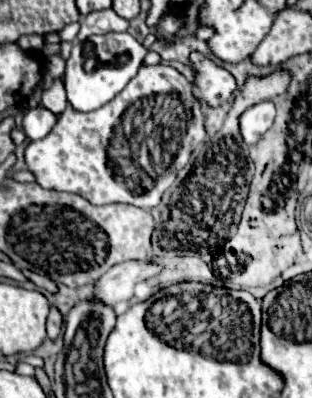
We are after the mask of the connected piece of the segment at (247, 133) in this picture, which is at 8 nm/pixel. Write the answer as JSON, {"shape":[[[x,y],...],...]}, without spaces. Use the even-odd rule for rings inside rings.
{"shape":[[[270,100],[260,102],[252,108],[248,108],[242,116],[240,116],[240,134],[244,138],[246,144],[256,144],[262,140],[262,136],[270,130],[272,122],[274,122],[274,104]]]}

